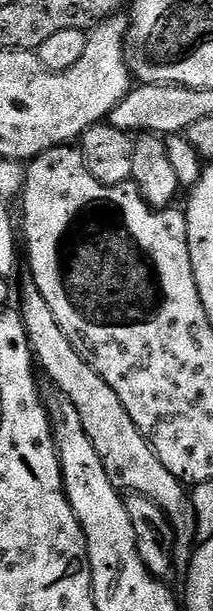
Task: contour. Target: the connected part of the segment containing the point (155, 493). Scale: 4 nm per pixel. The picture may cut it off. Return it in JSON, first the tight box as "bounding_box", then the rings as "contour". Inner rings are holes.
{"bounding_box":[17,275,195,567],"contour":[[[30,275],[24,276],[23,286],[17,289],[17,309],[23,314],[25,323],[25,335],[29,339],[31,356],[35,358],[35,364],[52,381],[54,388],[69,399],[69,403],[77,409],[77,416],[81,419],[81,427],[85,435],[89,437],[89,443],[93,443],[93,451],[97,451],[97,459],[101,459],[101,467],[105,467],[105,475],[109,475],[109,483],[120,491],[137,497],[148,497],[169,519],[171,531],[175,535],[176,566],[183,567],[190,562],[193,552],[193,538],[195,537],[195,508],[191,502],[191,493],[186,489],[184,482],[172,475],[169,467],[157,459],[153,447],[137,431],[137,423],[129,419],[129,411],[121,399],[117,399],[113,387],[77,355],[73,343],[65,339],[65,331],[57,327],[57,319],[49,308],[49,303],[41,295],[37,283]]]}

